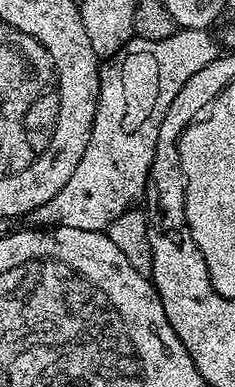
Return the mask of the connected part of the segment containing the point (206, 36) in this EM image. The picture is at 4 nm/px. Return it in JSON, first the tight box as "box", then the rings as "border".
{"box":[31,28,219,232],"border":[[[182,28],[171,38],[147,42],[136,38],[127,41],[101,68],[101,93],[87,150],[67,186],[43,206],[31,213],[34,225],[71,230],[105,232],[119,214],[129,211],[145,195],[145,183],[155,158],[159,126],[175,102],[175,94],[203,66],[218,59],[219,44],[212,31]]]}

